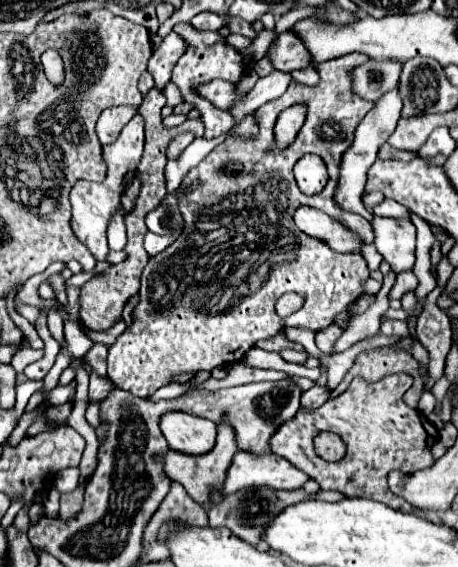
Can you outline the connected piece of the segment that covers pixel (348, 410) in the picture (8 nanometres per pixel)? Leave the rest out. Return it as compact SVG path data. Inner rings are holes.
M390 374L378 382L356 376L350 388L336 400L328 400L314 412L298 410L292 420L284 422L270 440L272 452L306 472L308 478L318 482L320 490L336 490L346 498L370 498L400 512L414 512L416 508L392 494L386 482L388 472L392 470L412 474L430 468L436 462L430 450L432 440L428 440L428 432L422 424L422 414L402 400L410 386L412 378L408 374ZM320 432L334 432L346 442L348 452L340 462L326 462L316 456L314 438Z

